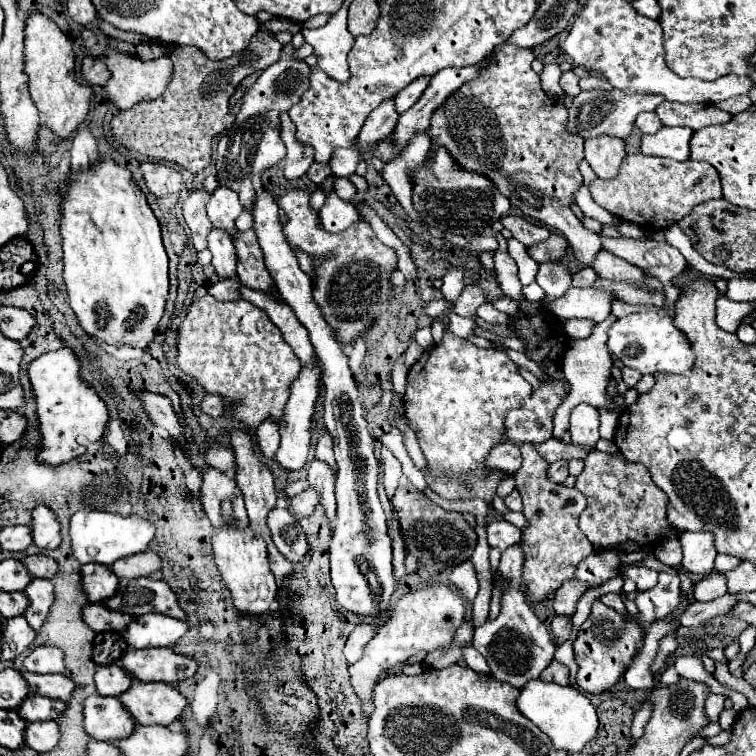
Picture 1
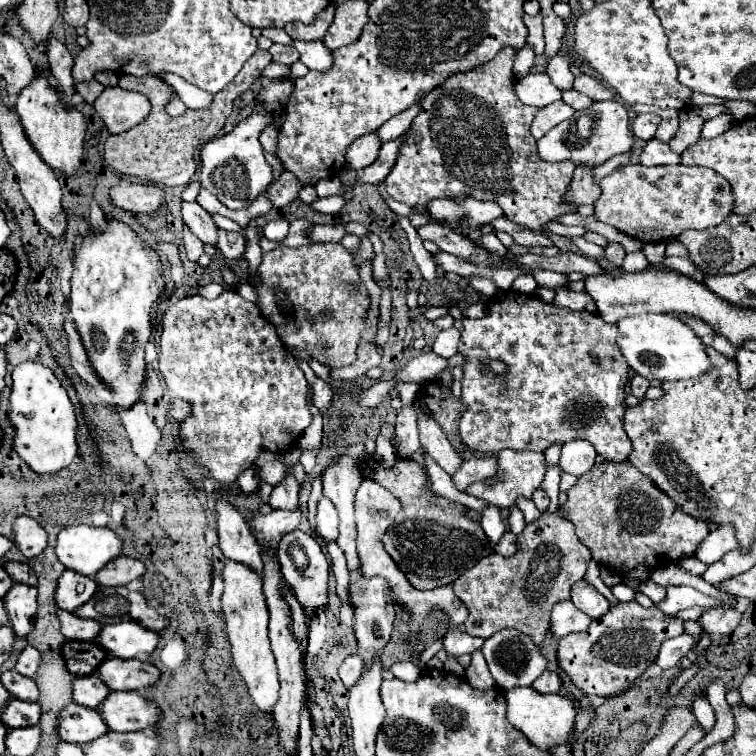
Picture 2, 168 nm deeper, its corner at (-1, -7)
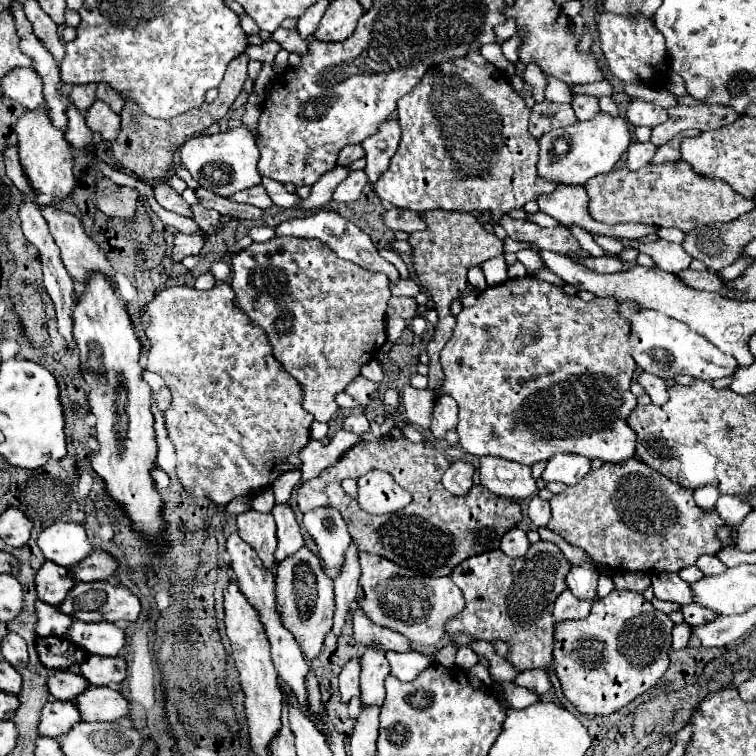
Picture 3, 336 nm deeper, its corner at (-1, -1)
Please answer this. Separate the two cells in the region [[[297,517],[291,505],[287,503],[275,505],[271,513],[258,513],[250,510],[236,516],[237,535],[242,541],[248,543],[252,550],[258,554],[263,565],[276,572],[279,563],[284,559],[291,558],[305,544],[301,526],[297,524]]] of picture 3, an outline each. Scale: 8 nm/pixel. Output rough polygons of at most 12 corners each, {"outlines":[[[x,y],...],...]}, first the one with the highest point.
{"outlines":[[[291,505],[272,509],[276,525],[276,564],[305,544]],[[271,513],[236,516],[237,535],[276,572],[277,537]]]}

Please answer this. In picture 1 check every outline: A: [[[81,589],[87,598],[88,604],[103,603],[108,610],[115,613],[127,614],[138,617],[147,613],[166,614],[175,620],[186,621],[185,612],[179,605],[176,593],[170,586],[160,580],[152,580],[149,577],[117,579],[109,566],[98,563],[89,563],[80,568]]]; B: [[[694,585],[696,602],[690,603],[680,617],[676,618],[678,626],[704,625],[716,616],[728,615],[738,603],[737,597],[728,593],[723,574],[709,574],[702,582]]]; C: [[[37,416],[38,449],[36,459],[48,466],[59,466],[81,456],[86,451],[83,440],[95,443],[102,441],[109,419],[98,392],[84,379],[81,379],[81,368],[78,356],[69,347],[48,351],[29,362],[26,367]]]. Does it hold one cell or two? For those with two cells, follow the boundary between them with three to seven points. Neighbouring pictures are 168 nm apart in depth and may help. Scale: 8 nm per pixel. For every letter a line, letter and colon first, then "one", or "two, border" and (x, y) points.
A: two, border (118, 579), (115, 591), (103, 602)
B: two, border (727, 593), (725, 592), (708, 601), (696, 601)
C: one

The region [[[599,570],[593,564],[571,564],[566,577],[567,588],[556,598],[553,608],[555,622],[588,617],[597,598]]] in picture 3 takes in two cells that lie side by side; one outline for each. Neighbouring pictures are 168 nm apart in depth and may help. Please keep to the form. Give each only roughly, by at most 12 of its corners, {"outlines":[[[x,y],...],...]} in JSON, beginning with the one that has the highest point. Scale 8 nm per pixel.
{"outlines":[[[571,564],[567,589],[595,600],[600,575],[593,564]],[[567,588],[556,598],[555,622],[588,617],[594,600],[578,599]]]}

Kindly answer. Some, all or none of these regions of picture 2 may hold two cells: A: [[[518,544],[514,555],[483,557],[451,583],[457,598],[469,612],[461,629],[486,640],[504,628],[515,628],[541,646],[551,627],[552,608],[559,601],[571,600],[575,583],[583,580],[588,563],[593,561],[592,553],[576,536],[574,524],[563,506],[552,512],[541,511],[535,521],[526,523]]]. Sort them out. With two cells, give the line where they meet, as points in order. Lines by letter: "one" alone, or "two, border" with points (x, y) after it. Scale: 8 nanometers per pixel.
A: one

